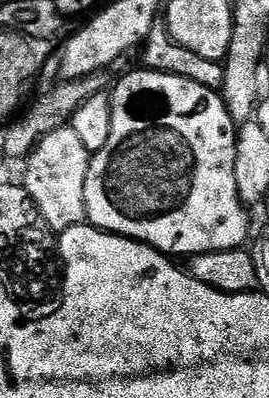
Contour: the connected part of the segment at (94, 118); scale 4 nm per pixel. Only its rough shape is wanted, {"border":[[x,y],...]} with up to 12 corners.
{"border":[[130,72],[72,127],[86,218],[163,256],[243,247],[215,89]]}

